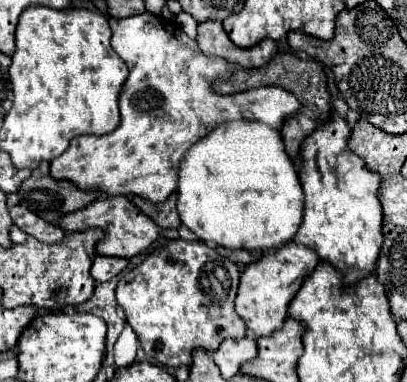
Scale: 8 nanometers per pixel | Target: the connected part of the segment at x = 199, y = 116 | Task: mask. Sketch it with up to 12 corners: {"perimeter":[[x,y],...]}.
{"perimeter":[[144,11],[112,19],[120,125],[80,135],[56,181],[162,203],[216,125],[280,129],[282,87],[218,95],[228,61]]}

